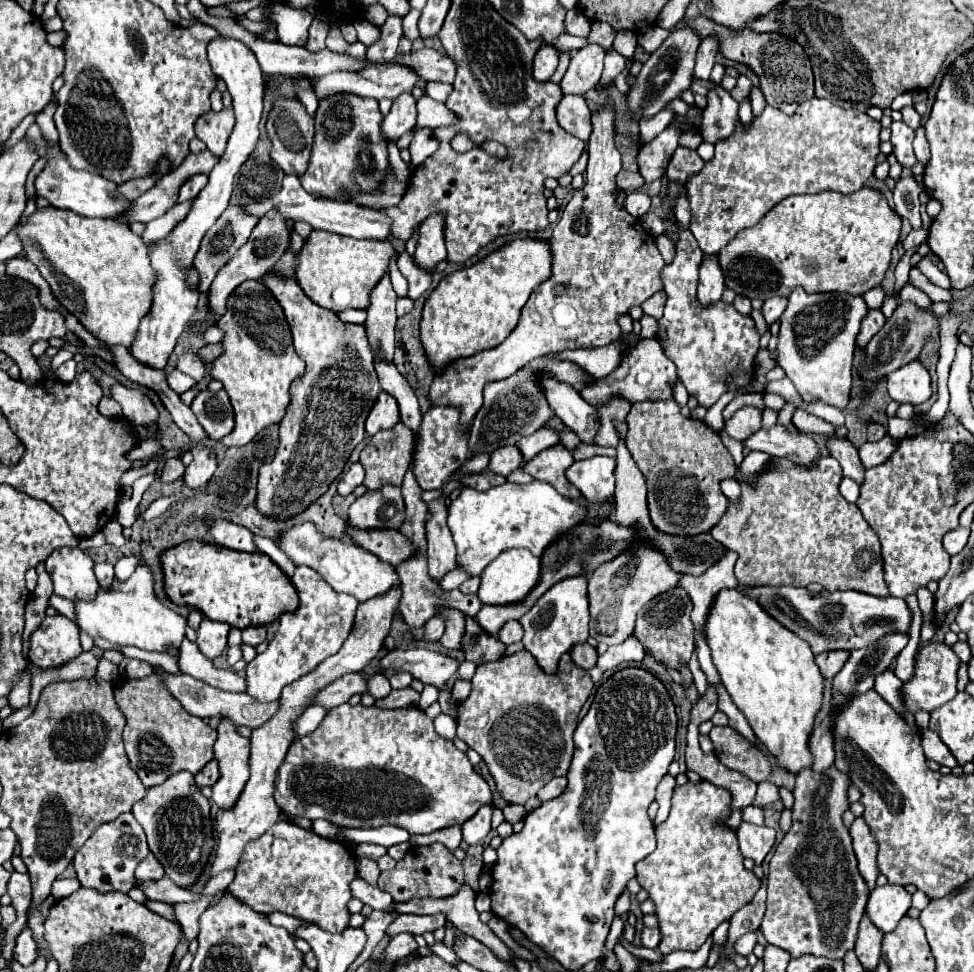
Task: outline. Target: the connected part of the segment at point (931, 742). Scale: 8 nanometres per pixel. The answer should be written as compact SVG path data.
M924 731L922 733L922 747L928 759L936 761L938 765L946 765L946 767L956 767L958 763L954 761L952 753L946 749L946 745L942 743L942 739L938 739L938 735L934 731Z

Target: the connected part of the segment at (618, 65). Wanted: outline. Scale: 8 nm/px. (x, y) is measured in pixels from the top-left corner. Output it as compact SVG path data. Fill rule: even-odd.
M610 49L604 58L604 73L602 73L602 79L600 79L600 87L610 87L610 85L614 85L616 75L618 75L624 67L626 67L626 59L624 59L620 53L616 53L614 49Z

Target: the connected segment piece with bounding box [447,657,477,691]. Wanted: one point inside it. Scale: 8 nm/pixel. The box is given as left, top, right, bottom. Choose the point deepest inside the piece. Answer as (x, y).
(466, 670)

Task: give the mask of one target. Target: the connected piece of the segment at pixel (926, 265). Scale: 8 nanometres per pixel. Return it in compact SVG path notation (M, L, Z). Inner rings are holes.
M922 259L920 263L918 263L918 269L934 283L934 285L938 285L938 287L944 287L944 289L950 289L950 279L946 277L946 273L942 273L936 265L932 265L928 259Z

